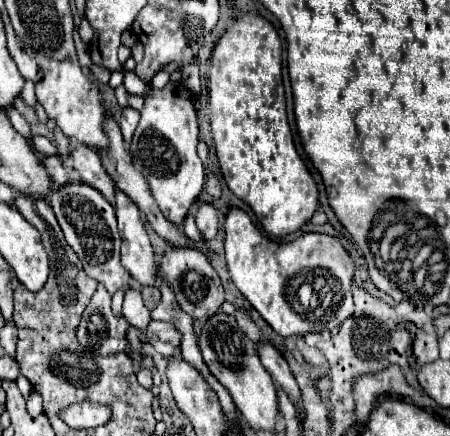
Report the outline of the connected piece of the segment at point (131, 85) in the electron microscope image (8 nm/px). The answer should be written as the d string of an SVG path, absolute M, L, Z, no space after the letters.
M122 68L122 74L124 74L124 86L130 94L140 94L140 96L146 94L146 84L142 78L138 78L134 72L124 70L124 68Z

